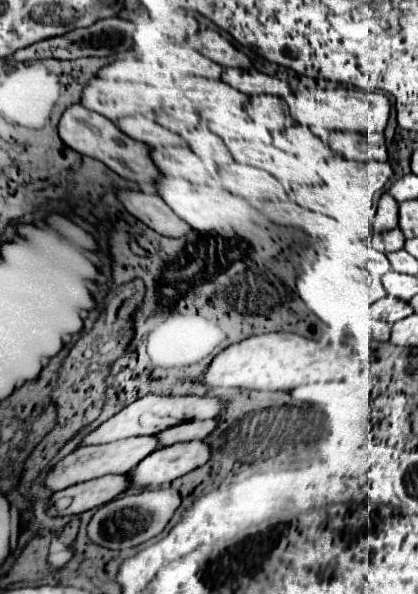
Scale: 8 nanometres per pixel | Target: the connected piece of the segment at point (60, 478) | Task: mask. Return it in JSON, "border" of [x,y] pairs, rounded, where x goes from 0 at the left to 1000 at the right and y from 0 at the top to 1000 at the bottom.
{"border":[[[359,732],[359,736],[311,736],[311,739],[287,739],[273,746],[254,746],[254,749],[215,749],[215,753],[187,753],[177,763],[167,763],[163,769],[153,769],[148,776],[139,776],[139,783],[120,793],[110,816],[124,827],[144,827],[158,823],[167,816],[196,813],[196,810],[215,810],[258,796],[306,796],[316,793],[349,766],[359,766],[364,759],[378,756],[378,736]]]}

